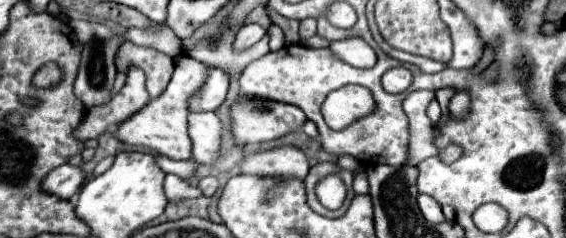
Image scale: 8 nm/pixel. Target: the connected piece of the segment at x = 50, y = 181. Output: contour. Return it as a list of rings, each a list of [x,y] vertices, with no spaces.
[[[65,163],[47,175],[47,179],[43,181],[43,189],[61,199],[71,199],[81,191],[85,183],[87,183],[87,175],[83,167]]]

